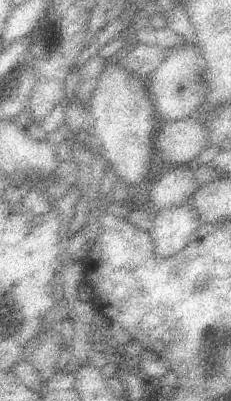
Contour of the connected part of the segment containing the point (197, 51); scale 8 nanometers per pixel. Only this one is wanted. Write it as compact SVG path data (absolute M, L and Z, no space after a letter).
M184 42L180 46L174 46L168 54L168 58L162 61L152 74L148 75L150 82L150 98L158 110L158 116L162 114L164 118L170 120L178 120L178 118L186 118L190 114L194 114L202 102L204 102L204 68L206 62L202 58L202 48L194 42Z

